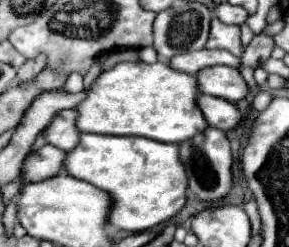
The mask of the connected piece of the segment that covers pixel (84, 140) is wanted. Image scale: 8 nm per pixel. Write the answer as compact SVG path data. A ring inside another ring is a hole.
M81 133L79 143L73 151L65 155L63 171L75 179L87 181L107 195L111 195L111 209L109 209L109 225L123 229L123 231L145 231L159 223L165 223L173 215L181 211L185 205L185 169L183 163L177 159L177 145L157 143L145 137L111 137L111 135L95 135L95 133Z

